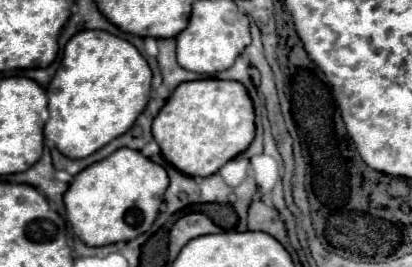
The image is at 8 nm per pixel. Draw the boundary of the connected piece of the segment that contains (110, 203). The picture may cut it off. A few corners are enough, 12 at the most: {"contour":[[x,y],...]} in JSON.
{"contour":[[119,148],[79,172],[67,220],[87,246],[133,240],[169,178]]}

